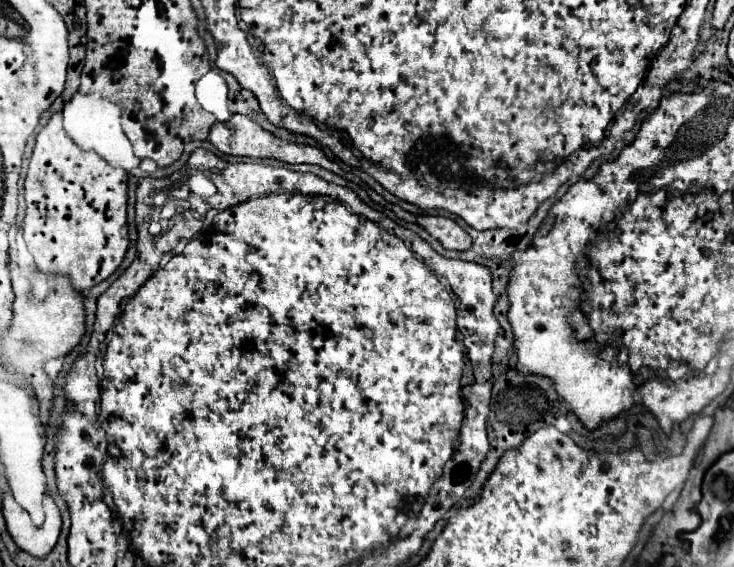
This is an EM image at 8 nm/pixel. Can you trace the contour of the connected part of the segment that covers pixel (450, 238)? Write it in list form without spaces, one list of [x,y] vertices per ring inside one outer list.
[[[395,208],[395,214],[401,220],[415,222],[421,228],[425,228],[447,250],[467,250],[467,248],[471,248],[471,236],[455,220],[449,220],[449,218],[443,218],[443,216],[415,216],[415,214],[403,212],[401,208]]]

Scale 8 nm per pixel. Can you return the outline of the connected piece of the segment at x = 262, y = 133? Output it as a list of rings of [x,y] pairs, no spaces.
[[[235,114],[231,120],[227,122],[217,122],[215,128],[211,128],[209,134],[209,142],[223,154],[231,154],[231,156],[249,156],[249,158],[273,158],[273,160],[281,160],[281,162],[289,162],[289,164],[317,164],[325,170],[331,170],[335,174],[341,174],[341,168],[333,162],[327,160],[327,156],[323,154],[323,150],[307,146],[307,144],[295,144],[295,142],[283,142],[279,138],[275,138],[271,132],[263,130],[257,122],[253,122],[247,116]]]

